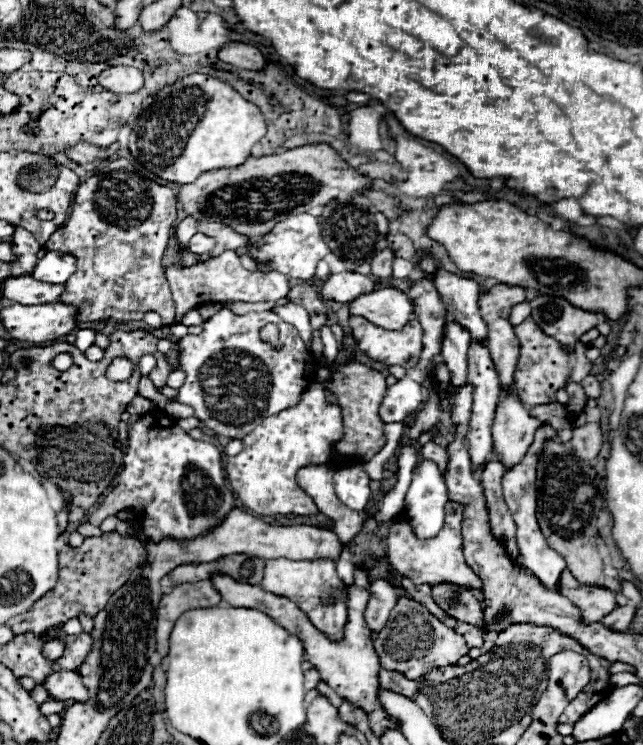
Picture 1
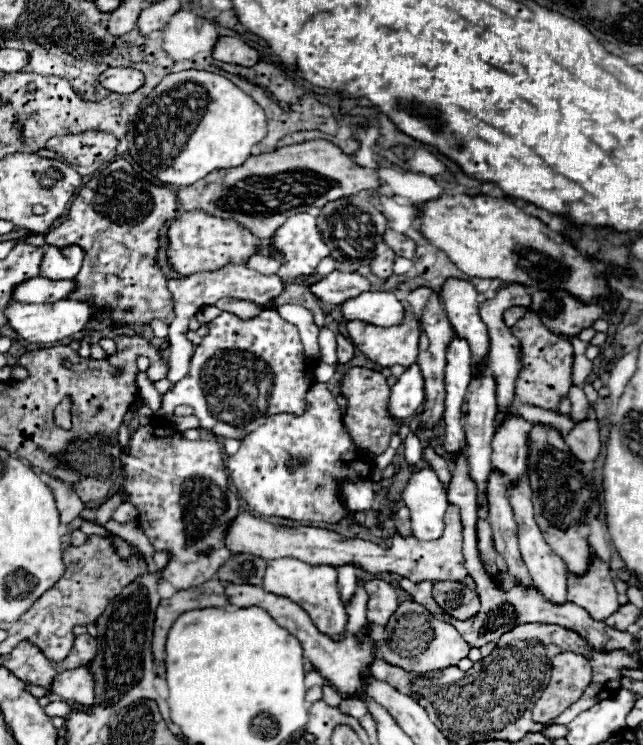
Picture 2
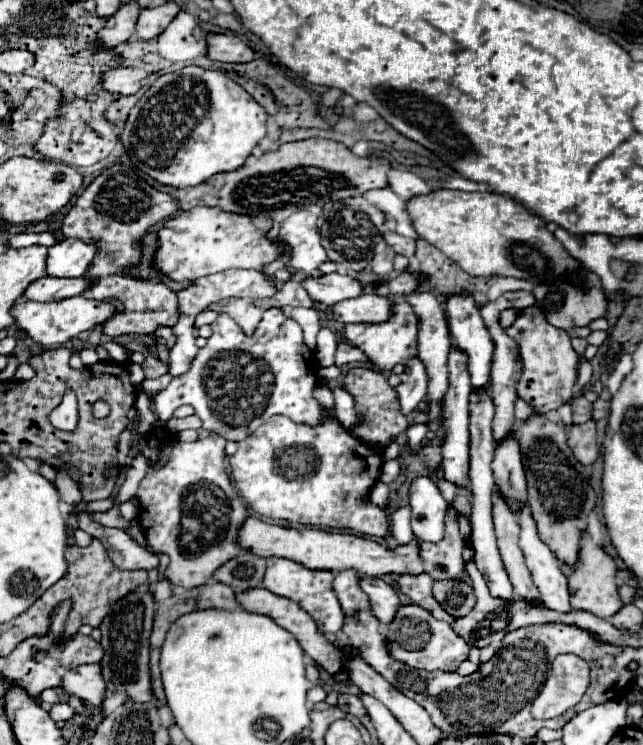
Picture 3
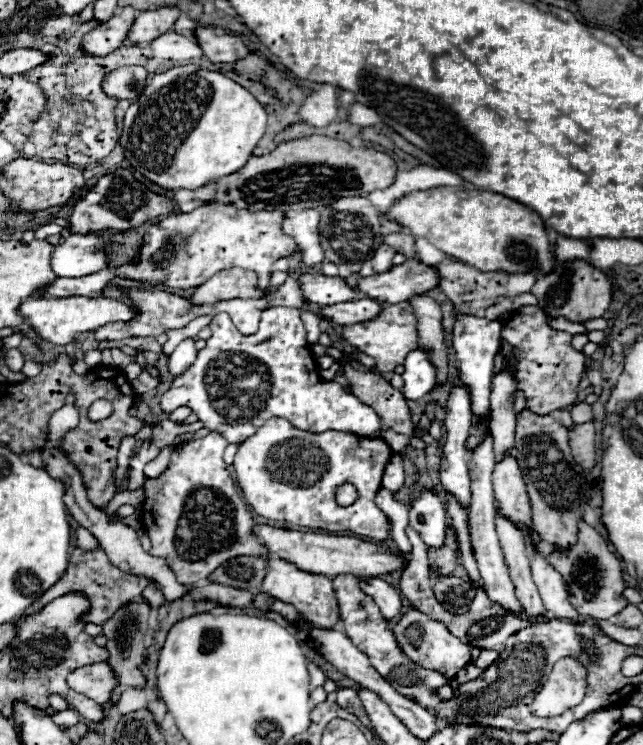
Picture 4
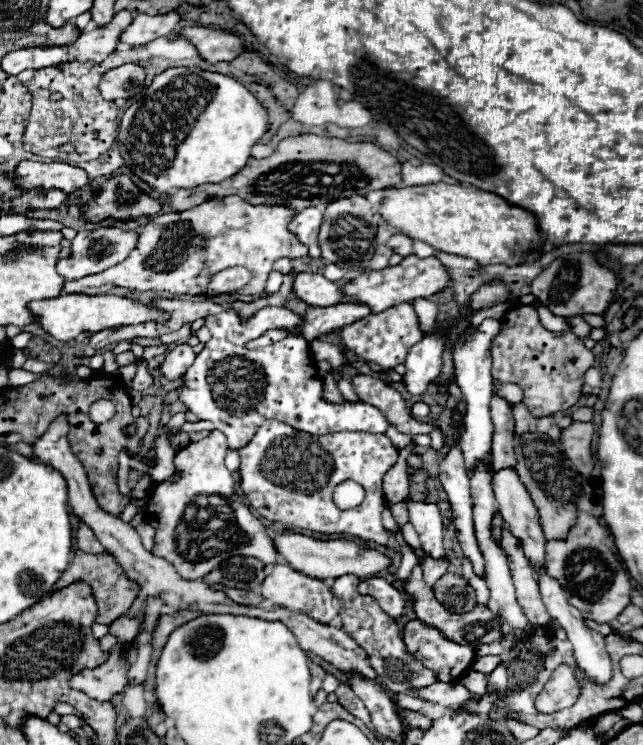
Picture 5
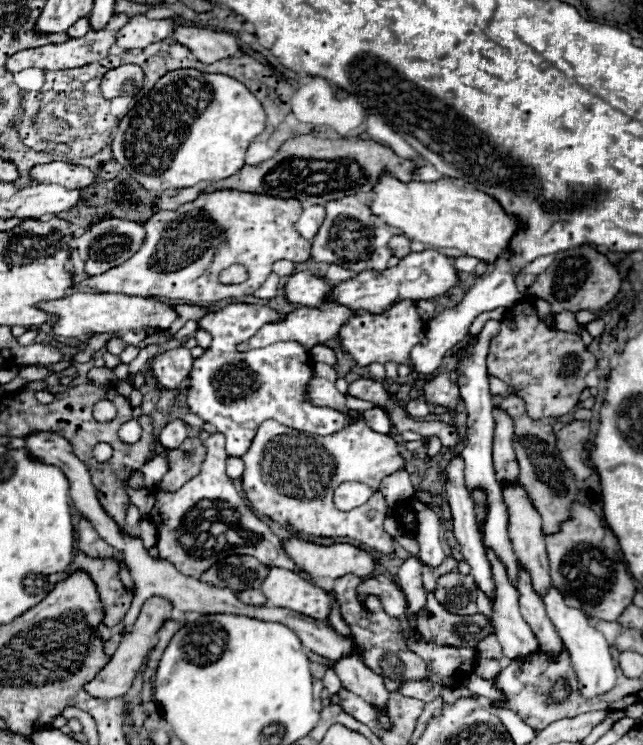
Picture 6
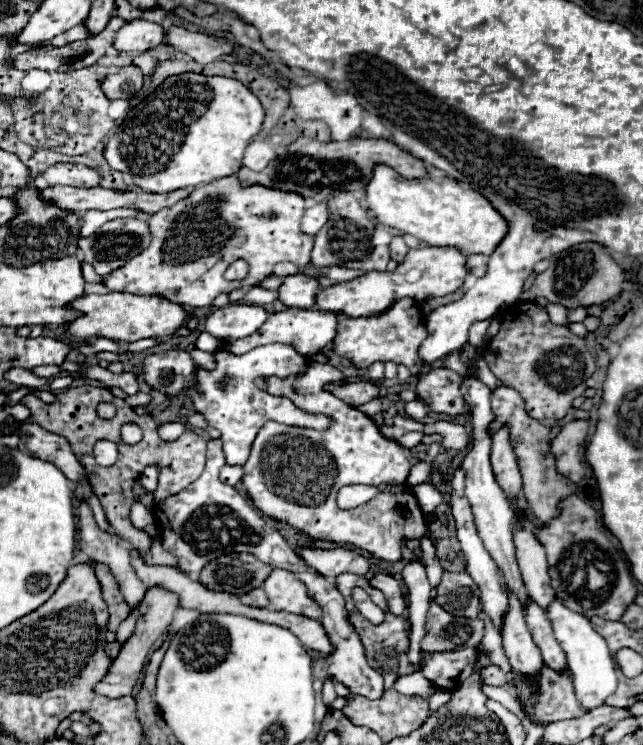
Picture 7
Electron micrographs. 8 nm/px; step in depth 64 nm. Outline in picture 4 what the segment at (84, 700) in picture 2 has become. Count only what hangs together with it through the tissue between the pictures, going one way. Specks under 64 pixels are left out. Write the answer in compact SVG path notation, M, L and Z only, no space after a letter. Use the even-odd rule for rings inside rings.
M102 662L98 666L90 664L90 666L82 666L82 668L74 670L72 674L68 674L66 684L74 692L80 692L80 694L88 696L90 700L106 704L112 688L116 686L116 680L114 680L112 668L106 662Z

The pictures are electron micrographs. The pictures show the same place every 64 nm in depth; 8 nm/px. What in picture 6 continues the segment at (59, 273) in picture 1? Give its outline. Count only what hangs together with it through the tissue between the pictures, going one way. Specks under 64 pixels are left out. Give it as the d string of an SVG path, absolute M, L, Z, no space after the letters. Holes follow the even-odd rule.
M106 220L96 224L92 230L82 234L80 238L76 238L74 248L84 260L84 272L90 276L96 276L96 274L102 274L104 270L110 270L112 266L118 266L120 262L126 262L142 246L142 238L144 238L144 228L138 222Z

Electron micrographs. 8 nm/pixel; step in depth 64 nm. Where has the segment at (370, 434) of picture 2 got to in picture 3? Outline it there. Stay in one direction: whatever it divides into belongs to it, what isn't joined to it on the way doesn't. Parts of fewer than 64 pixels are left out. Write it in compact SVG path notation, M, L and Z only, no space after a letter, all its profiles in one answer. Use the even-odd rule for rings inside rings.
M352 368L344 378L344 388L352 394L356 414L362 420L360 424L356 424L350 430L360 442L378 446L378 448L386 448L392 442L392 438L396 438L400 432L404 432L408 428L406 416L400 414L398 396L396 396L394 388L388 386L388 380L380 372L372 372L366 368Z

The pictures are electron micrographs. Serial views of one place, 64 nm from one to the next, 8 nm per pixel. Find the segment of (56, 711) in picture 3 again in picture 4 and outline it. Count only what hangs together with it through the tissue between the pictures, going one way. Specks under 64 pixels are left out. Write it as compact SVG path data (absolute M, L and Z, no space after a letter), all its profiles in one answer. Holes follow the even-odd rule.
M66 708L66 710L54 712L54 714L52 714L52 720L54 720L58 726L66 726L66 728L70 728L70 726L78 724L82 718L80 718L80 714L78 714L76 710L72 710L72 708Z

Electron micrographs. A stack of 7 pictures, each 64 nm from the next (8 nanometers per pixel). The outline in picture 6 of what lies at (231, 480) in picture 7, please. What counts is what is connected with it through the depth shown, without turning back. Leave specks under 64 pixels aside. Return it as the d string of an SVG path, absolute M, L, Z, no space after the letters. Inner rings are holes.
M228 458L226 462L226 472L230 474L230 478L240 478L242 476L242 470L244 470L244 462L242 458Z

